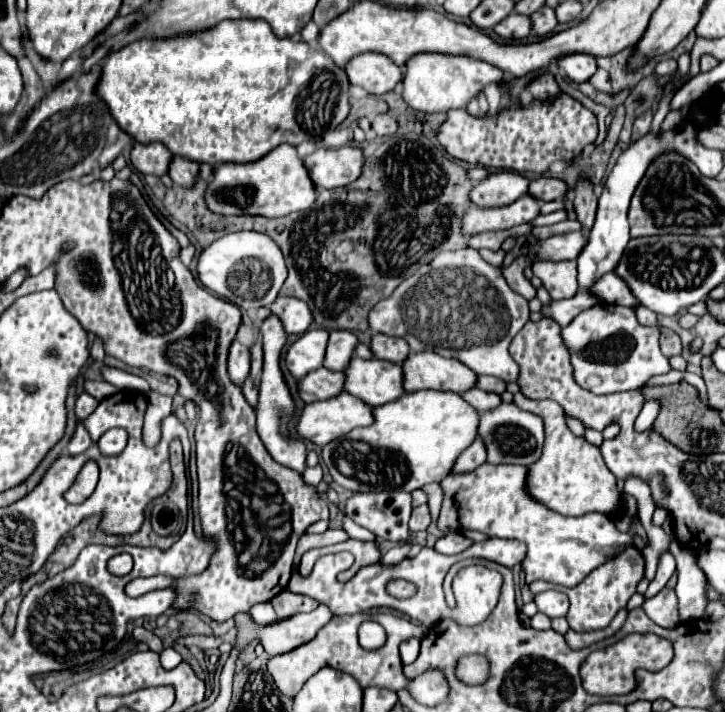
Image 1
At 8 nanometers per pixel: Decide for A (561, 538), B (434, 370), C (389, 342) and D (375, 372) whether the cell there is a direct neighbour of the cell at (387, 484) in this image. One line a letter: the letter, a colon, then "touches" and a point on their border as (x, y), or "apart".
A: touches (446, 476)
B: touches (434, 389)
C: apart
D: touches (391, 401)

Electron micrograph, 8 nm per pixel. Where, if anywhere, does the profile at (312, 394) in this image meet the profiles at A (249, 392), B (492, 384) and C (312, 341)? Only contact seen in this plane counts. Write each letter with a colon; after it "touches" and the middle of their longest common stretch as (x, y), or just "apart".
A: apart
B: apart
C: touches (310, 372)

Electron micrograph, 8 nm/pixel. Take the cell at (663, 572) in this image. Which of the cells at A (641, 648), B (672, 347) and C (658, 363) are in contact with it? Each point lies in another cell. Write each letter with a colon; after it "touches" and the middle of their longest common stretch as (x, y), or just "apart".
A: apart
B: apart
C: apart

